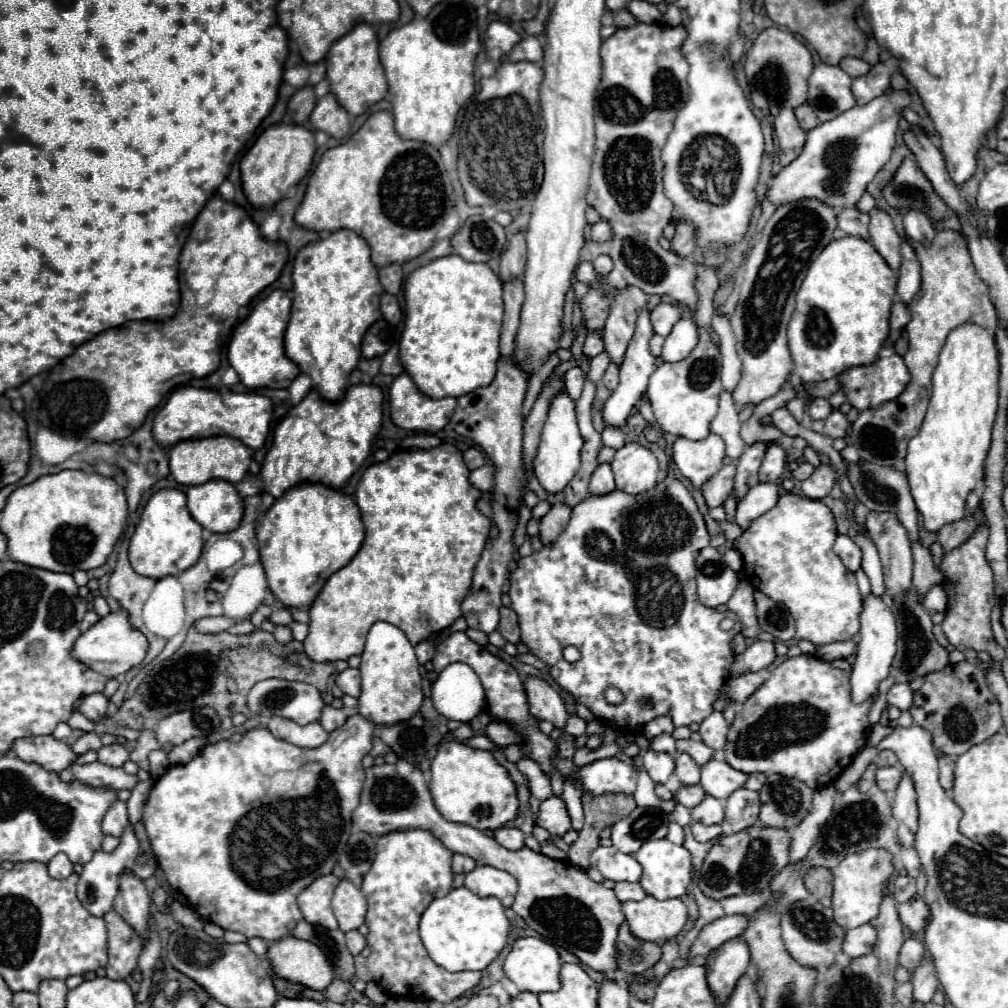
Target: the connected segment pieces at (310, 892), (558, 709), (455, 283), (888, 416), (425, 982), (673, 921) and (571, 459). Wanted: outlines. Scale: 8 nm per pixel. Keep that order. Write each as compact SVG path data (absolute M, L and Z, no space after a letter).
M332 873L322 875L298 895L298 907L304 915L304 921L308 921L310 925L326 927L326 929L338 927L330 907L330 899L332 899L332 891L336 889L336 883L340 881Z
M528 675L524 679L524 687L530 701L530 713L536 719L552 721L556 727L562 727L566 723L568 711L564 707L562 697L550 683L540 677Z
M446 255L414 269L404 283L406 319L400 339L400 361L410 379L430 399L460 397L490 385L496 375L500 323L504 315L502 283L486 263L468 263L460 255Z
M942 229L936 231L930 245L918 243L914 239L908 239L908 243L912 245L922 265L922 289L908 305L912 319L906 325L910 347L904 355L904 361L910 369L912 379L898 399L888 401L882 407L862 411L850 429L850 441L856 447L860 459L886 467L902 465L906 457L908 439L912 439L912 435L916 435L916 431L920 429L932 393L930 379L936 369L940 347L944 345L948 331L952 331L952 327L958 327L960 323L966 321L978 323L986 329L994 329L1000 325L998 311L990 301L988 285L978 277L962 233L956 233L952 229Z
M392 831L376 841L376 859L362 881L362 893L368 899L366 941L370 955L366 967L374 975L376 985L392 997L450 1003L480 983L480 971L450 973L436 965L418 935L418 923L428 903L452 889L454 875L450 863L452 851L428 831Z
M644 897L642 901L628 901L622 903L622 911L626 915L626 921L630 925L630 931L644 941L652 941L658 945L664 945L668 939L674 939L686 925L688 919L688 911L686 905L680 899L666 899L666 901L658 901L654 897Z
M560 393L548 411L548 419L542 429L542 437L538 443L536 457L532 461L532 471L540 485L546 489L546 493L558 493L564 491L564 487L570 483L570 479L580 469L580 449L582 449L582 437L578 431L574 401L568 397L568 393Z

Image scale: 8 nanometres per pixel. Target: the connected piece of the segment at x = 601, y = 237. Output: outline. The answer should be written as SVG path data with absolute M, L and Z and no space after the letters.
M604 219L598 221L598 223L594 223L592 231L590 231L590 237L592 237L592 241L608 241L612 237L610 225Z

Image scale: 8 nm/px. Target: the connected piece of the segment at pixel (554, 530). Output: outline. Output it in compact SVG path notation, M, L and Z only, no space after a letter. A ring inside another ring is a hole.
M564 503L562 505L552 505L552 509L540 521L540 541L542 541L542 545L548 545L548 543L556 541L556 537L568 525L570 513L572 513L572 509Z

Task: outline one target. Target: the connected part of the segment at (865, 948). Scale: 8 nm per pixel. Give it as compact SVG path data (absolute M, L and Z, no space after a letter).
M864 923L860 927L854 927L854 929L846 931L844 953L850 959L866 955L868 951L872 951L872 943L876 943L876 929L870 923Z

